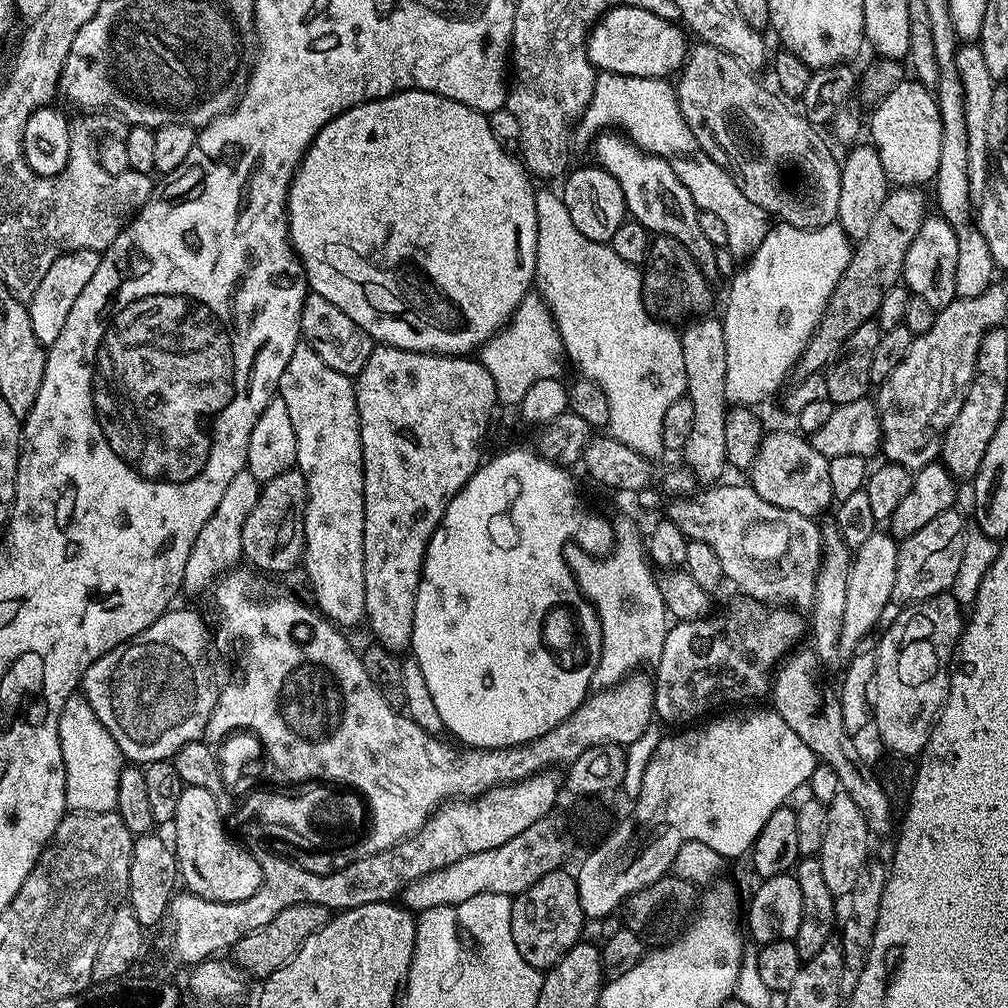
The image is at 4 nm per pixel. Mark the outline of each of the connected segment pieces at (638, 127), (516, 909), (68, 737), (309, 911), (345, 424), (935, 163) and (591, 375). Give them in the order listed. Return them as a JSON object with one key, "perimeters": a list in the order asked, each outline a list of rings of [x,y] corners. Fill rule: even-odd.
{"perimeters":[[[[600,72],[586,109],[587,115],[597,116],[604,124],[617,124],[620,127],[617,129],[623,130],[637,148],[667,160],[679,175],[682,186],[690,190],[690,198],[694,198],[696,207],[702,212],[718,214],[719,220],[726,226],[727,251],[743,258],[751,257],[766,238],[770,227],[769,213],[762,206],[750,202],[750,198],[742,194],[733,173],[718,166],[718,162],[711,160],[696,144],[695,135],[680,109],[677,89],[673,86],[672,89],[668,83],[664,78]]],[[[564,871],[543,872],[524,892],[517,892],[512,902],[510,930],[514,934],[514,946],[518,946],[518,954],[522,954],[522,958],[526,958],[526,962],[537,970],[547,970],[555,966],[574,945],[581,943],[583,937],[580,935],[584,932],[586,917],[582,910],[576,877],[571,871]]],[[[73,694],[60,711],[60,745],[66,770],[66,805],[73,812],[113,811],[119,798],[120,747],[83,695]]],[[[302,903],[287,906],[286,910],[274,914],[266,926],[258,926],[258,930],[250,930],[236,940],[230,948],[231,959],[245,973],[248,971],[250,975],[257,976],[257,981],[263,982],[274,975],[300,949],[302,942],[306,942],[306,938],[317,932],[329,918],[330,908],[326,905]]],[[[301,342],[296,345],[294,354],[290,354],[286,370],[282,370],[278,395],[290,410],[290,426],[294,426],[296,439],[295,467],[304,471],[302,480],[306,485],[303,571],[308,571],[319,611],[329,621],[337,625],[361,623],[364,620],[364,455],[360,445],[356,385],[351,375],[327,365],[314,347]]],[[[908,78],[899,83],[883,101],[874,108],[872,116],[871,143],[880,155],[882,169],[889,181],[896,186],[925,186],[931,185],[939,177],[939,156],[946,151],[942,148],[942,122],[940,121],[940,105],[937,99],[922,84]]],[[[548,186],[541,187],[536,193],[536,217],[538,246],[534,284],[544,291],[542,299],[560,333],[563,351],[569,361],[577,360],[580,363],[584,371],[581,373],[587,379],[600,387],[602,399],[610,408],[608,428],[615,440],[642,457],[653,458],[664,448],[662,414],[666,414],[666,406],[670,406],[670,402],[685,395],[685,392],[680,384],[652,384],[652,368],[656,368],[656,372],[668,372],[668,380],[672,380],[672,376],[680,376],[684,371],[680,337],[668,329],[671,327],[667,323],[656,324],[657,317],[650,311],[642,295],[641,269],[618,258],[607,243],[591,241],[580,234],[573,226],[561,197],[555,191],[552,193]]]]}

